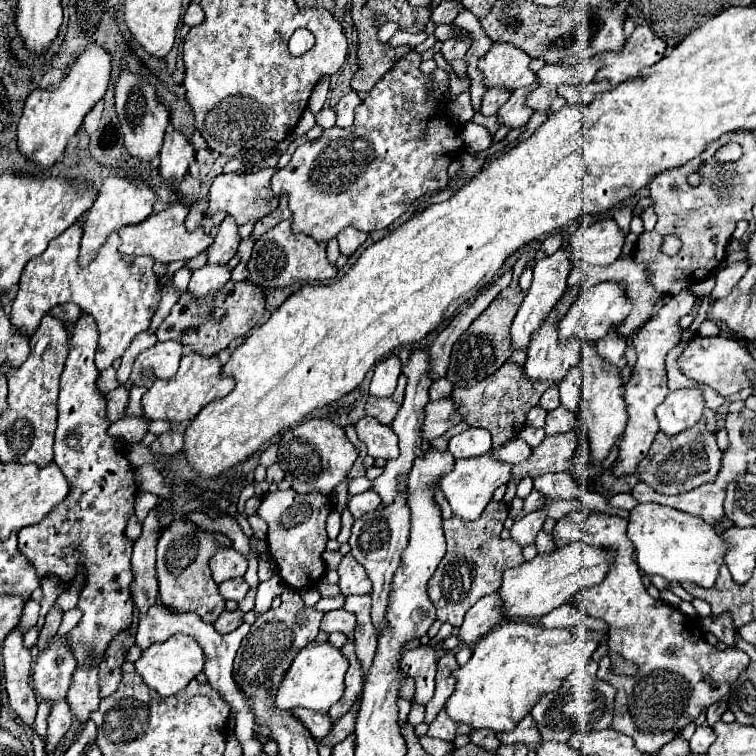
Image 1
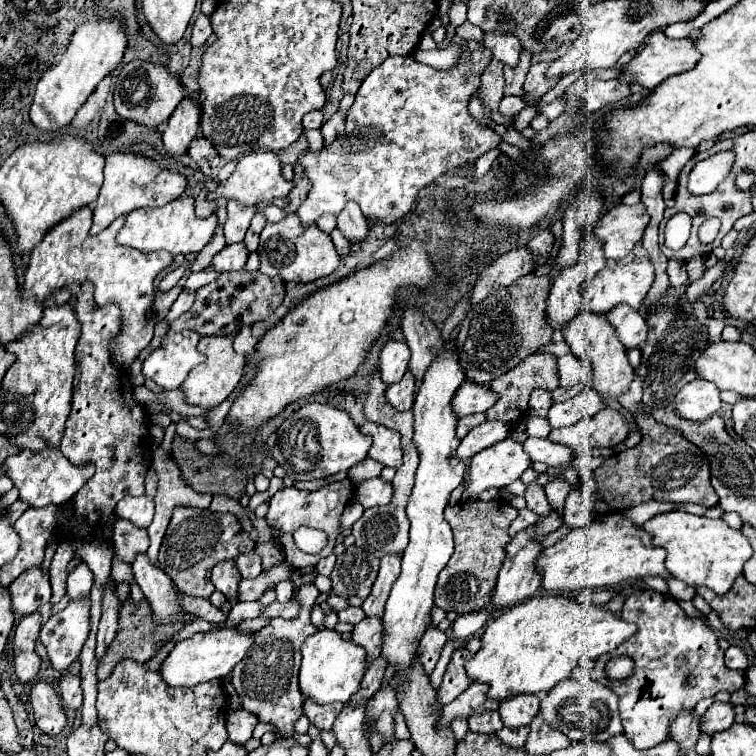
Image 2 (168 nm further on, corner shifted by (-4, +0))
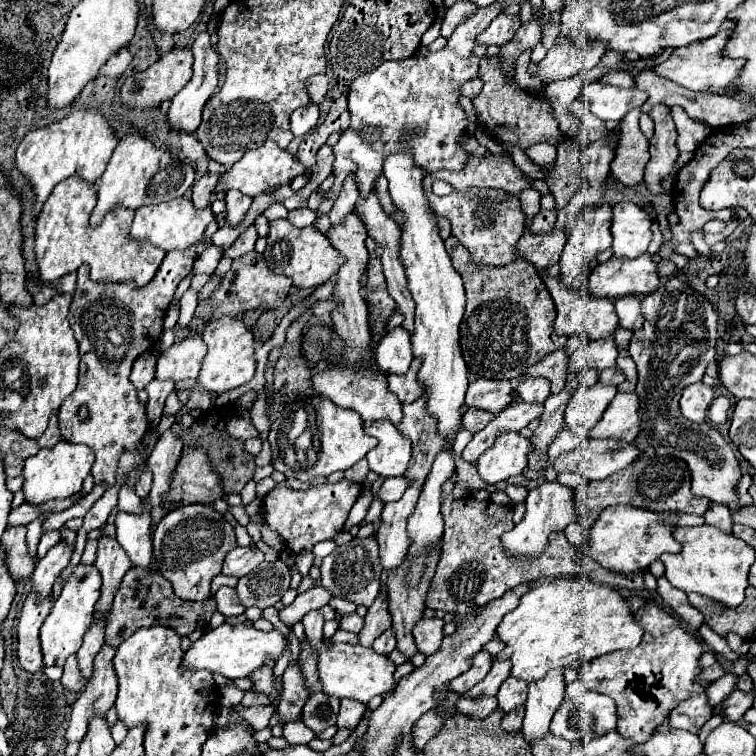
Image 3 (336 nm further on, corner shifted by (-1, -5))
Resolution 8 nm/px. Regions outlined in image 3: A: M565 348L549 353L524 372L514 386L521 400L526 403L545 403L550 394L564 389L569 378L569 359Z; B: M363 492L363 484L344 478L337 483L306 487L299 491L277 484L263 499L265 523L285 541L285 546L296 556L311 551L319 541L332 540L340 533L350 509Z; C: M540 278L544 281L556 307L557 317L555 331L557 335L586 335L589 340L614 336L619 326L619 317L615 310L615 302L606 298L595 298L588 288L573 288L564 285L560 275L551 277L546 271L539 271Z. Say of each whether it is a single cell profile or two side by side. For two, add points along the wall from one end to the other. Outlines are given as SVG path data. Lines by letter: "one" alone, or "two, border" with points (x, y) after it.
A: two, border (523, 377), (525, 375), (543, 376), (550, 383), (551, 393)
B: one
C: one

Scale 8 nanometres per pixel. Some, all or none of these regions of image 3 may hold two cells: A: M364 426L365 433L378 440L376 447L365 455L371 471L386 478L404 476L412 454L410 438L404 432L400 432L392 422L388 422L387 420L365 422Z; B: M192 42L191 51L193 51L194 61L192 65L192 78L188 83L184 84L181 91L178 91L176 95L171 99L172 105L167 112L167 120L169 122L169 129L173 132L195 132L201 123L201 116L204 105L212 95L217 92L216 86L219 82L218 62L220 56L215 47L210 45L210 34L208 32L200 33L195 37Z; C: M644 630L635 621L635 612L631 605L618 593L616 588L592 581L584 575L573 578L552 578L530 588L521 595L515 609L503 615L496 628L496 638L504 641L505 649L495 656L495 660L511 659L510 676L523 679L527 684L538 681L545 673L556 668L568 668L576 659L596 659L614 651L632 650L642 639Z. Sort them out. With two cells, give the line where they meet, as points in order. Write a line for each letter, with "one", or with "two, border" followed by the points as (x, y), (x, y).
A: one
B: one
C: one

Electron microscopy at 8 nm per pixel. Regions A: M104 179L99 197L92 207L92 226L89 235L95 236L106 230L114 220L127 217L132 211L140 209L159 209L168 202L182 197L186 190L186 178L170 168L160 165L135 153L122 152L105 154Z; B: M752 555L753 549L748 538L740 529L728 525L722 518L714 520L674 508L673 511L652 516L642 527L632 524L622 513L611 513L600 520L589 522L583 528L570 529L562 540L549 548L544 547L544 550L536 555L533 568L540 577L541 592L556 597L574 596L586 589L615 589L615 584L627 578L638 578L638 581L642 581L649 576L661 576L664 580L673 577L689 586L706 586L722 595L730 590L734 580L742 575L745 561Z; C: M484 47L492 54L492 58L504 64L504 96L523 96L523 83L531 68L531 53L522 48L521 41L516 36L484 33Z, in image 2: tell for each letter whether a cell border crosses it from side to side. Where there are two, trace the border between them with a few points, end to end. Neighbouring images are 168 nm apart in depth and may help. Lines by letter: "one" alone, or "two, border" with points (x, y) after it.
A: one
B: two, border (642, 527), (651, 536), (651, 543), (663, 550), (664, 567), (672, 576)
C: two, border (523, 49), (515, 67), (511, 68), (506, 64), (504, 65)

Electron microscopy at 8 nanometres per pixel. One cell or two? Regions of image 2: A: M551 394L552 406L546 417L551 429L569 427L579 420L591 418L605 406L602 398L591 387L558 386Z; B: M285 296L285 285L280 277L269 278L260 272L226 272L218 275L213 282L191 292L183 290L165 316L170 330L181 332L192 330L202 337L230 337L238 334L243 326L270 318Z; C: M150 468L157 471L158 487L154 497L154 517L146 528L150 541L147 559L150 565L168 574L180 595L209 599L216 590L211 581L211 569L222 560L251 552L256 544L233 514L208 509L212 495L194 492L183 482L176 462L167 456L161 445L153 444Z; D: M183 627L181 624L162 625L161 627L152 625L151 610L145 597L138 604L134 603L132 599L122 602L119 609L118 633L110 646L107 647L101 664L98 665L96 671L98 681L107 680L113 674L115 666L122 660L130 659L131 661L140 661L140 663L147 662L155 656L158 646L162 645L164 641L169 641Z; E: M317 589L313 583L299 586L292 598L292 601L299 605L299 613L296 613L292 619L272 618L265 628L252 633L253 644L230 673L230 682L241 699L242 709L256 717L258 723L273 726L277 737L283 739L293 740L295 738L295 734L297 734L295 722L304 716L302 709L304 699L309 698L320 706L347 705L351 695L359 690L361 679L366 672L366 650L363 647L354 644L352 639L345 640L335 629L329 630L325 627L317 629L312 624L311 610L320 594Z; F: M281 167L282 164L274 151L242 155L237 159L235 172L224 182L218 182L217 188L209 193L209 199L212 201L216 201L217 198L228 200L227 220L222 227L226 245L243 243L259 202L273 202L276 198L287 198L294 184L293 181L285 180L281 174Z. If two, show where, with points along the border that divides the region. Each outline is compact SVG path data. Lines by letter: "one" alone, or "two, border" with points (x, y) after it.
A: two, border (580, 388), (571, 397), (552, 403)
B: two, border (196, 292), (194, 300), (186, 311), (170, 325)
C: two, border (207, 509), (179, 505), (173, 511), (159, 546), (157, 554), (158, 566)
D: one
E: two, border (318, 630), (301, 645), (297, 682), (299, 692), (304, 698)
F: two, border (228, 201), (233, 200), (245, 208), (255, 207)

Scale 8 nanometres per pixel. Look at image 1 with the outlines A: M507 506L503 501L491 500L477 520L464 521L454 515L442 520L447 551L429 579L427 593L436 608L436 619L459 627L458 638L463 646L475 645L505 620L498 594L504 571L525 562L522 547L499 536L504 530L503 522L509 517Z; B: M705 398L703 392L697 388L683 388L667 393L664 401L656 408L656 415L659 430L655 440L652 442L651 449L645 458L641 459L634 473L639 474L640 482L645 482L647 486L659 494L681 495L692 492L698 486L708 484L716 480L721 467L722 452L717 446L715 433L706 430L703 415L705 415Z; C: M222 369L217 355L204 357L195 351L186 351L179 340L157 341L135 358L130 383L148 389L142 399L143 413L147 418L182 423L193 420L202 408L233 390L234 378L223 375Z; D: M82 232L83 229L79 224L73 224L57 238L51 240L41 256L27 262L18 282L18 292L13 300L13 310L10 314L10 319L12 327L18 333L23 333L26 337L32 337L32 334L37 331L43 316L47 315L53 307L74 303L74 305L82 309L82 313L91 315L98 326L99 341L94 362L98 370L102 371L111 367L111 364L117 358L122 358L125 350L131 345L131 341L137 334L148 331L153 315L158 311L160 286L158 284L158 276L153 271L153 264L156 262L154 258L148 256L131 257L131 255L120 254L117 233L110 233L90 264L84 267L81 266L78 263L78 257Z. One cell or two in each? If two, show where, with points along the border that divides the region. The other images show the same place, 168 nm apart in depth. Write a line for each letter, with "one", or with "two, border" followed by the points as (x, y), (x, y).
A: two, border (497, 591), (483, 595), (465, 613), (460, 627)
B: two, border (701, 421), (699, 420), (692, 426), (673, 435), (659, 429)
C: two, border (185, 350), (180, 357), (176, 372), (171, 377), (158, 378), (149, 389)
D: one

